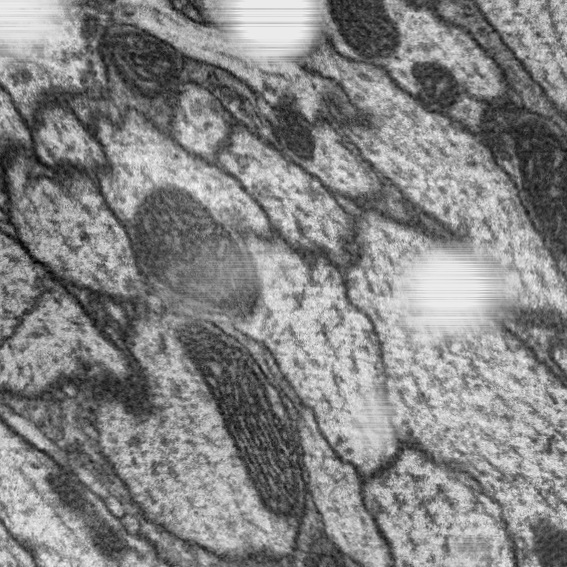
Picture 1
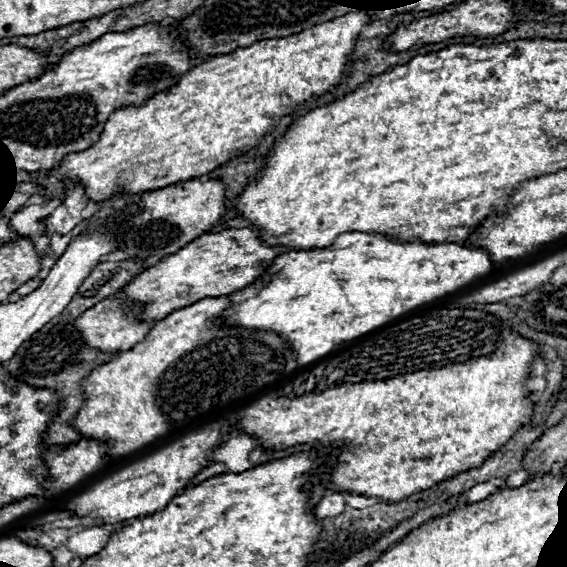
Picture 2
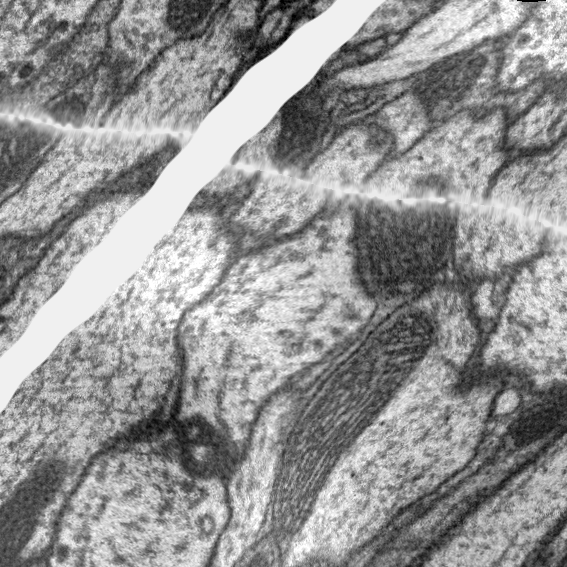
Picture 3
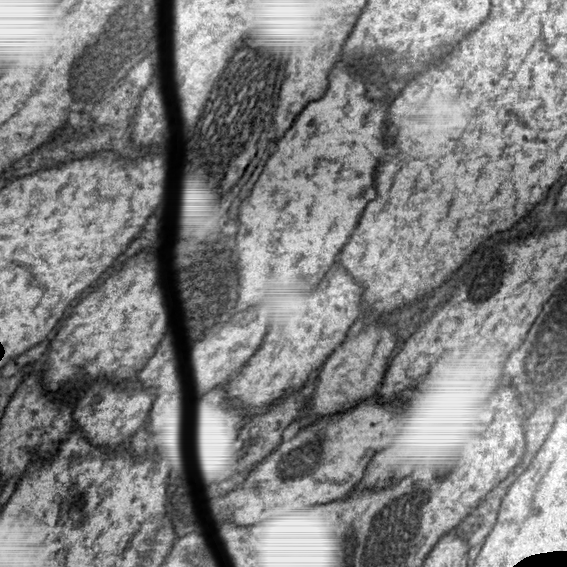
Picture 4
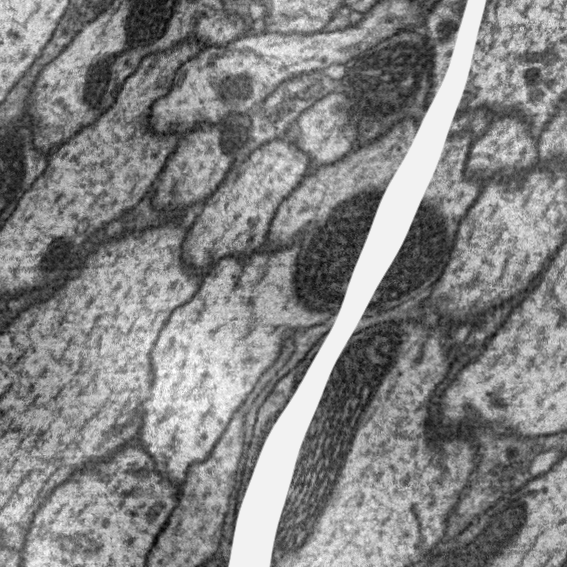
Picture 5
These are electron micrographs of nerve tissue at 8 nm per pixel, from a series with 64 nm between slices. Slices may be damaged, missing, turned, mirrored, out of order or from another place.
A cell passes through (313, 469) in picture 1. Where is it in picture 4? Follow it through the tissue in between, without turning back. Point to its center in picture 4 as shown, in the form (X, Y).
(327, 11)

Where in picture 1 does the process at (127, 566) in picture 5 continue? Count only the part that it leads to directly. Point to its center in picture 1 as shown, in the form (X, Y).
(454, 560)

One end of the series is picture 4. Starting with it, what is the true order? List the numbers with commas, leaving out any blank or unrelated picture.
4, 5, 1, 2, 3

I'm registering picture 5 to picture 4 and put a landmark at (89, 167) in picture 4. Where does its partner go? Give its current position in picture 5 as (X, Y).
(514, 435)

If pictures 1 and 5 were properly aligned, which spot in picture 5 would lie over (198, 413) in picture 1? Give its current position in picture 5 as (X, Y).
(385, 427)

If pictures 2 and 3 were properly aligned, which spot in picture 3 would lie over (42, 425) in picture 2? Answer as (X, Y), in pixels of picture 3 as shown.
(518, 91)

